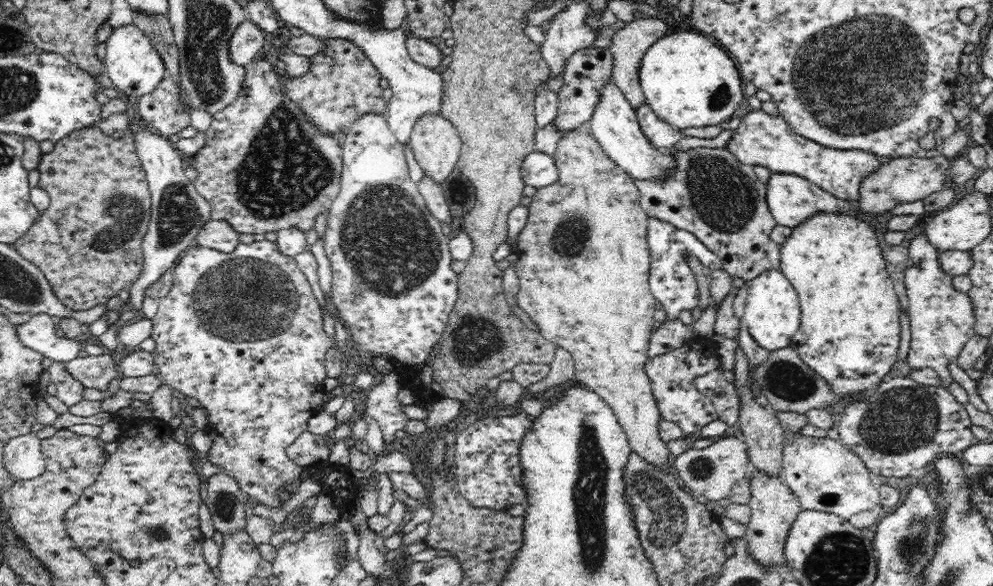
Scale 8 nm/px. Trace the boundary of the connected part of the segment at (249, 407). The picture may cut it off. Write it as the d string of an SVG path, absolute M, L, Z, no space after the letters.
M267 239L250 244L240 242L229 253L197 245L183 252L171 272L173 286L170 292L159 300L157 314L153 318L151 337L155 340L156 347L151 353L156 374L163 379L164 384L171 386L176 394L182 396L186 403L198 404L208 412L208 424L204 430L211 436L213 443L203 460L209 460L210 464L218 466L224 473L234 477L241 486L241 491L257 500L259 504L278 510L298 490L302 478L302 467L289 459L286 449L300 434L307 431L310 418L322 411L326 403L323 387L324 380L327 379L324 356L335 347L335 339L328 337L324 331L322 307L314 297L314 291L294 257L283 255L276 242Z

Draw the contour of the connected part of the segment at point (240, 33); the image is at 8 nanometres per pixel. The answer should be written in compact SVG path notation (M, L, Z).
M246 19L240 23L232 36L229 54L231 60L244 68L250 66L258 54L264 49L266 44L266 36L264 31L254 24L252 21Z

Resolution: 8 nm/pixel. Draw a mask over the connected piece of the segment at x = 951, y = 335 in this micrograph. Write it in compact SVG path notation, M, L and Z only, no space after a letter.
M920 233L907 248L908 262L904 269L904 284L908 297L911 341L905 361L913 370L930 367L940 375L940 387L948 389L952 376L948 364L956 362L963 346L975 335L976 316L968 293L954 289L953 276L940 267L939 251Z

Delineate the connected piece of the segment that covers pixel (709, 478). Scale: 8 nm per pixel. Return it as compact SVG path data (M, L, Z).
M734 435L714 439L714 442L706 448L689 448L672 460L674 474L680 483L699 499L714 502L726 498L736 481L744 478L748 462L747 444Z

